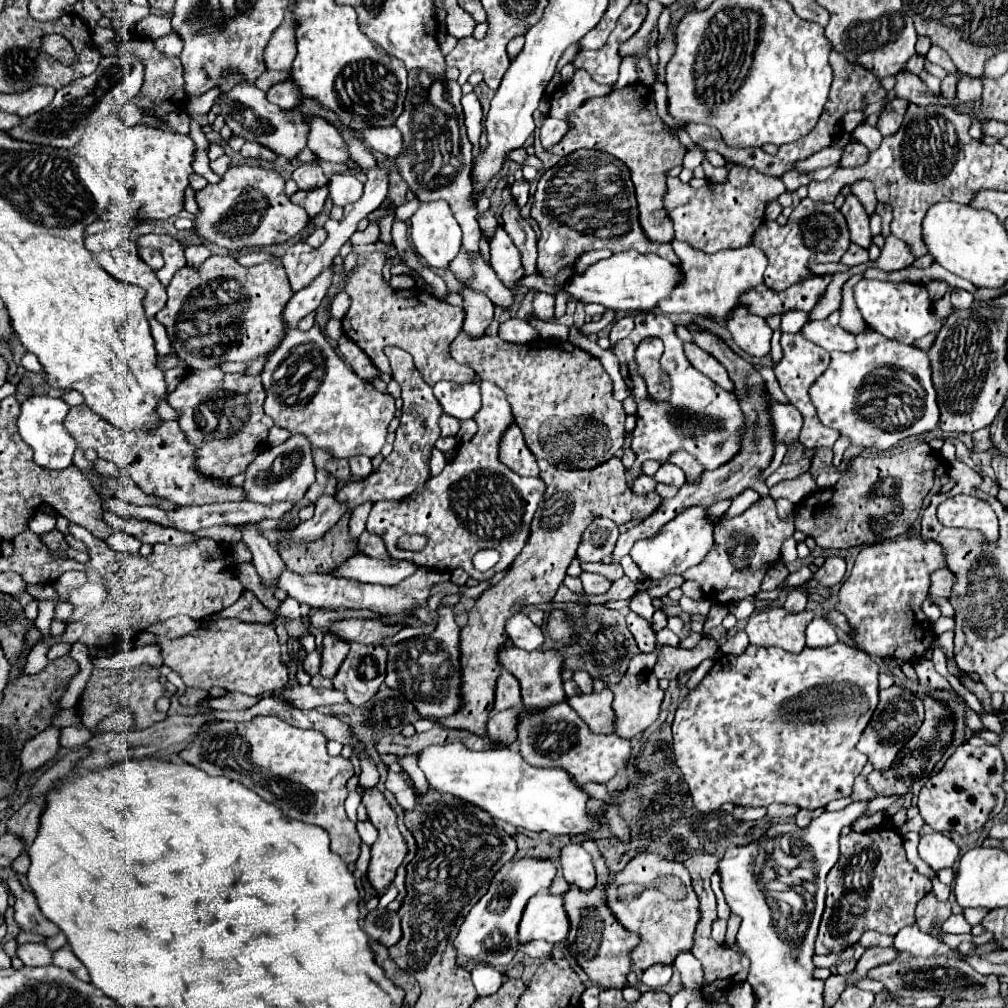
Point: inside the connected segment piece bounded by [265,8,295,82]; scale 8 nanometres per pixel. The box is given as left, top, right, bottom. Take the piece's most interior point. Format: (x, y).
(279, 54)

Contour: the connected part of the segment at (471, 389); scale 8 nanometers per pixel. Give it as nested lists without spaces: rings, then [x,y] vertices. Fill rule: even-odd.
[[[437,382],[433,386],[433,394],[443,406],[445,414],[465,420],[473,418],[473,414],[481,408],[481,392],[475,382],[457,384],[457,382]]]

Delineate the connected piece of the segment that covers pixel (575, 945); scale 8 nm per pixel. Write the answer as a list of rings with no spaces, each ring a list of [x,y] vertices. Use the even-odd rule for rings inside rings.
[[[585,840],[583,848],[593,856],[593,864],[597,870],[597,884],[583,892],[577,886],[571,886],[565,894],[563,894],[563,902],[565,902],[565,912],[569,916],[571,928],[565,940],[565,948],[567,952],[575,958],[575,962],[583,968],[583,972],[589,976],[589,980],[605,990],[609,988],[617,988],[623,990],[627,984],[627,974],[631,972],[631,952],[633,948],[641,942],[639,934],[629,932],[627,928],[623,928],[619,924],[617,918],[613,918],[615,914],[611,912],[611,908],[607,906],[607,886],[609,886],[609,868],[605,864],[603,854],[599,852],[595,840]],[[599,934],[601,934],[601,944],[599,944]]]

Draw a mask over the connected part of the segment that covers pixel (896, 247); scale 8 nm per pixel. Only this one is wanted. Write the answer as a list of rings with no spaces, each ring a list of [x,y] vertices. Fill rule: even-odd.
[[[889,236],[885,242],[885,248],[881,250],[881,256],[875,262],[871,262],[871,266],[885,272],[893,272],[893,270],[907,268],[913,260],[915,258],[909,254],[909,248],[905,246],[905,242]]]

